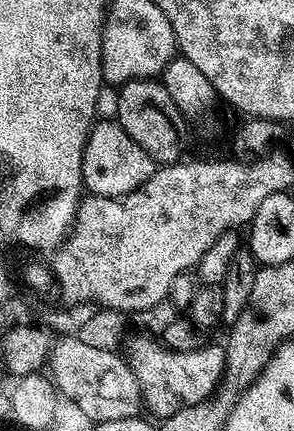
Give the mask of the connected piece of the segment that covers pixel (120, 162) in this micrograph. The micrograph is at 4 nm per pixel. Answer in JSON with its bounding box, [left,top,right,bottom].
[82,122,158,199]

